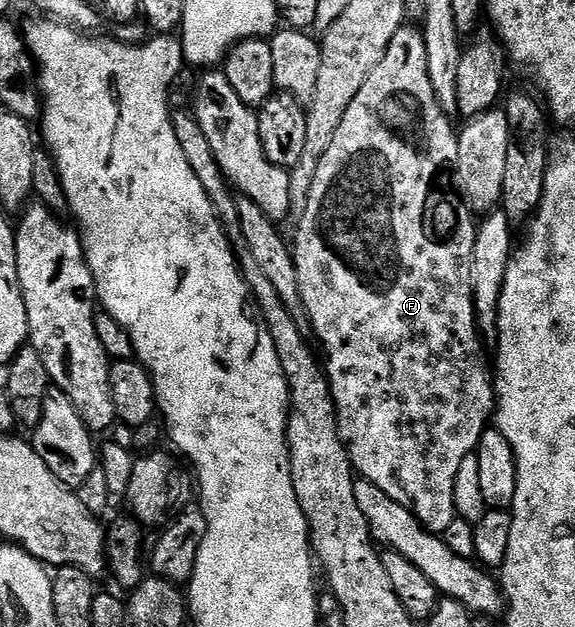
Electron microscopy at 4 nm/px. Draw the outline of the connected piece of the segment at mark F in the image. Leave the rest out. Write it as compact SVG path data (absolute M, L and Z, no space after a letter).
M405 25L400 27L398 33L394 33L394 41L390 41L390 45L386 49L386 57L382 57L378 69L374 73L370 73L366 85L362 85L362 89L358 89L358 97L354 97L354 101L350 101L350 109L346 109L346 117L342 117L342 125L338 125L338 133L334 133L334 141L330 141L330 149L326 149L326 157L322 157L322 165L318 165L318 173L314 173L314 185L310 185L310 201L306 201L304 214L299 216L298 219L300 228L296 231L296 244L293 242L290 247L292 260L298 269L298 289L304 302L304 312L308 315L310 328L312 327L313 333L316 334L317 340L315 339L315 342L318 347L318 342L320 342L321 348L319 347L319 350L321 352L324 350L328 354L326 374L328 383L332 386L332 399L336 402L336 420L340 426L340 440L344 443L344 448L348 450L348 456L355 474L361 479L368 479L374 485L378 485L378 489L382 489L382 493L386 493L386 497L394 497L394 501L398 501L398 505L410 509L410 513L415 519L427 531L433 533L442 533L446 529L450 529L450 525L458 518L454 505L454 477L458 477L458 469L462 465L462 461L466 461L466 457L475 452L482 433L489 430L490 420L494 415L494 379L490 374L489 360L487 363L484 360L483 353L480 352L482 332L476 325L476 306L472 300L472 254L476 244L478 223L460 194L458 131L456 127L455 129L452 128L452 122L453 120L440 108L434 97L434 85L430 85L430 69L426 67L426 41L424 40L423 30L419 26Z

